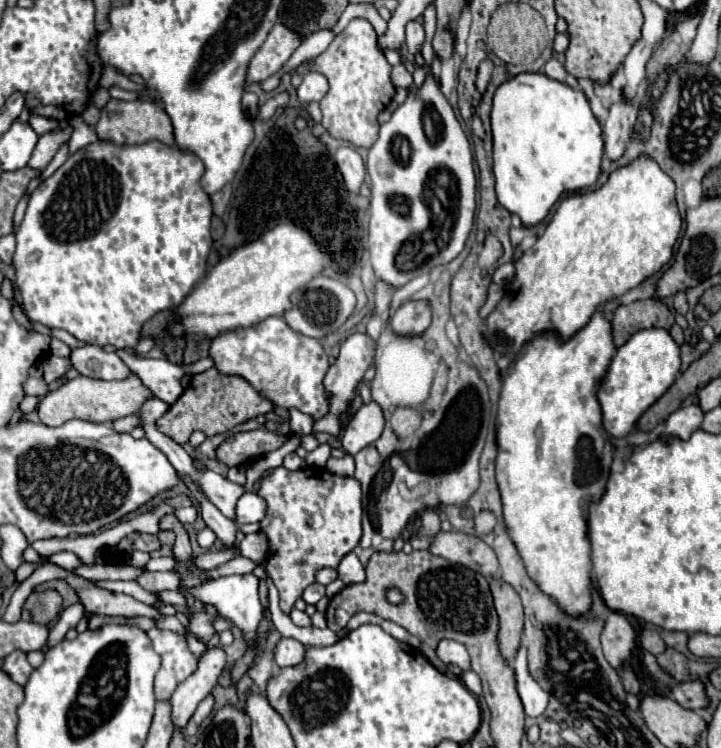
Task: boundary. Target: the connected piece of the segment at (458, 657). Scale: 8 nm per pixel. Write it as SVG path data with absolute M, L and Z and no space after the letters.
M440 640L438 648L438 658L444 662L444 664L456 664L460 666L462 670L470 670L470 658L468 658L468 652L466 648L460 644L460 642L454 642L454 640Z

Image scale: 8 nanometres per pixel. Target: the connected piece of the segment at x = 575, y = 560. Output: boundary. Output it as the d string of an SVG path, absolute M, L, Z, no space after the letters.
M598 312L568 342L558 342L558 340L554 340L552 334L536 336L534 340L530 340L520 350L520 356L506 370L502 392L500 392L500 402L498 402L498 416L496 416L496 442L498 442L496 482L498 482L498 488L500 488L500 496L502 496L502 516L504 516L506 532L510 536L510 540L514 542L514 546L518 548L518 554L520 554L520 558L524 562L524 568L526 568L528 576L538 584L538 588L546 596L550 596L550 600L564 614L568 614L572 618L592 618L592 580L590 580L592 562L590 562L590 540L588 540L588 526L586 526L584 510L588 510L588 504L598 502L604 496L606 482L608 482L608 476L610 476L612 450L608 446L608 438L606 438L606 432L604 432L604 426L602 426L602 414L600 414L600 404L596 400L596 388L598 388L600 380L604 378L604 372L606 372L606 368L608 368L614 352L616 352L616 346L612 342L610 324Z

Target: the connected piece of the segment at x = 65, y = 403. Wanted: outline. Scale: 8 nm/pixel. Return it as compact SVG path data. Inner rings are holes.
M134 374L126 380L114 380L114 382L78 376L70 382L66 382L64 386L60 386L58 390L48 392L38 404L38 414L40 414L40 422L44 422L48 426L60 426L72 418L80 418L80 420L88 420L88 422L112 422L116 418L136 414L140 410L142 402L148 398L152 398L152 392L148 388L144 388L142 382L138 380L138 376L134 376Z

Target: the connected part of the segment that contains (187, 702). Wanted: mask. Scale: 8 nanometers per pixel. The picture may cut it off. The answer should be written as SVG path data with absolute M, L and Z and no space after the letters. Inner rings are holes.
M208 648L208 652L198 660L198 670L176 688L170 700L174 728L180 728L180 730L186 728L196 706L216 686L224 664L226 664L226 654L218 648Z

